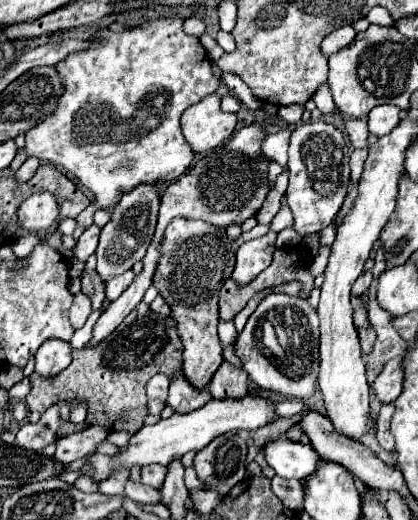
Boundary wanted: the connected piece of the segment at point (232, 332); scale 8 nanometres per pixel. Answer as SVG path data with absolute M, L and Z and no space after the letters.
M220 320L220 324L218 324L218 336L220 336L222 346L228 346L228 344L234 344L238 332L236 332L236 328L234 328L232 322L224 322L224 320Z

